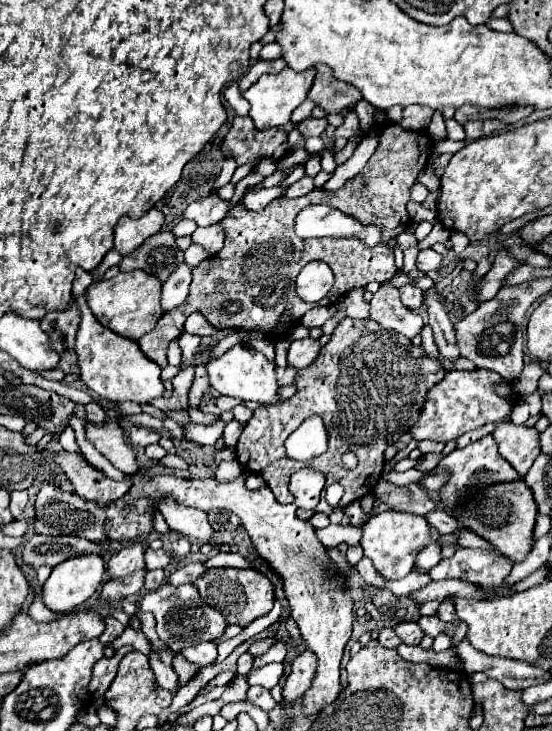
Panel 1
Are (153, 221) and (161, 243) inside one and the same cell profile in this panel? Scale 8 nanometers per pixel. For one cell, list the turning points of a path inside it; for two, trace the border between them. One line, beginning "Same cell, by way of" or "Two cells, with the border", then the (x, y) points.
Two cells, with the border (123, 256), (130, 255), (149, 237), (156, 235), (162, 230)

